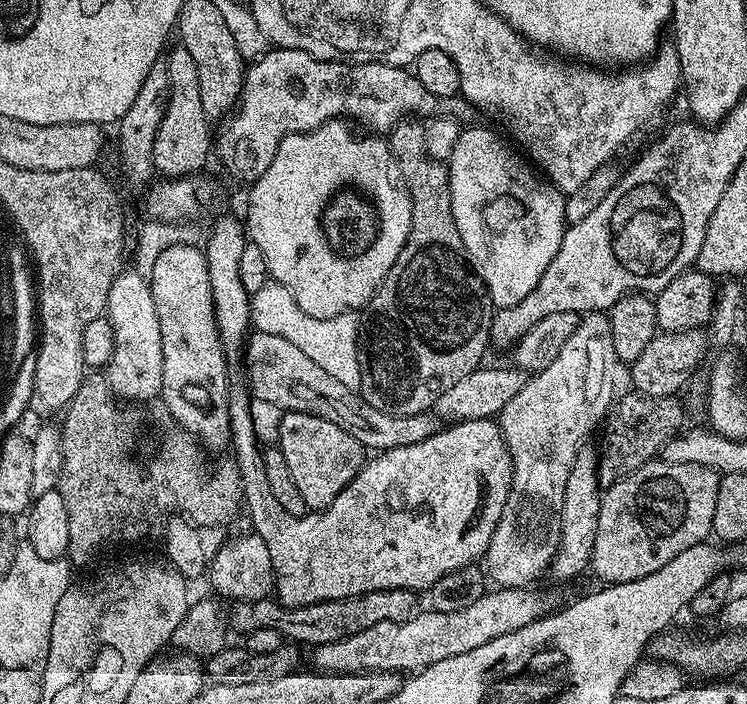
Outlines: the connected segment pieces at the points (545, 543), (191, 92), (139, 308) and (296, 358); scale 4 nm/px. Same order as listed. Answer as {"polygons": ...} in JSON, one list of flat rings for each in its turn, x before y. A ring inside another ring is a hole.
{"polygons":[[[590,312,581,319,580,325,566,338,562,350,541,372,529,375,522,390,507,402,499,412,498,423,508,453,512,456,512,485,506,498,506,510,494,526,494,538,482,560,493,585,501,588,527,588,535,585,540,575,552,567,552,559,560,545,560,515,562,494,566,494,566,478,570,478,570,466,574,466,574,454,589,438,592,427,598,425,613,407,616,392,616,367,614,338,610,322,604,312]],[[176,46,172,53,167,53,168,61,168,105,164,111,162,124,158,126,158,134,154,134,154,150,152,151,152,167,161,177,175,178,178,176,192,176,200,174,208,164,208,155,214,152,214,136,208,127,210,121,202,110,202,94,198,91,198,65,194,63,190,50,183,46]],[[135,270,117,272,110,286,106,319,114,330,114,354,106,365,106,379,110,390,124,402,157,399,162,390,162,330,158,326,158,310,154,310,151,283]],[[253,331,244,346,243,368,244,376,248,379,246,387,257,401,260,399,262,403,284,412,301,412,326,418,326,422,342,426,342,430,346,430,346,434,355,438,365,450,372,451,373,448,376,454,398,446,414,446,414,442,426,442,426,438,439,432,442,427,442,420,432,410,405,416,374,410,374,406,370,406,359,391,337,382,303,350,286,342,286,338,278,338,278,334]]]}

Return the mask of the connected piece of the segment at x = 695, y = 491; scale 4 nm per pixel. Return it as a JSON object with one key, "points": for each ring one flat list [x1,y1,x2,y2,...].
{"points":[[662,458,651,460,643,464,634,474,630,474,624,480,614,482,614,486,603,489,600,497,600,509,598,510,597,532,594,534,593,554,590,565,591,575,604,580,605,585,621,584,622,582,634,582,634,578,646,578,646,574,654,574,654,570,662,570,670,558,682,554,682,550,690,550,690,546,705,543,712,536,712,523,714,522,714,506,718,506,718,486,721,473,715,472,710,466,698,466,698,462,666,462]]}

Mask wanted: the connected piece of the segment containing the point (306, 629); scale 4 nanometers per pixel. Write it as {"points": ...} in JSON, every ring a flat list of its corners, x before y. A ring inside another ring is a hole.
{"points":[[406,588,398,590,378,590,345,600,318,602,301,608,285,608,275,599,237,600,227,609,226,624,229,629,240,632,241,637,249,636,254,630,273,628,278,630,285,641,297,646,317,646,349,638,352,634,361,633,378,622,402,623,413,617,418,608,417,593]]}

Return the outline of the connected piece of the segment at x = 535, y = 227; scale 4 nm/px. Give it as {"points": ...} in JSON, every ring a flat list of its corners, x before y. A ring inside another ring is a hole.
{"points":[[465,127,454,146,454,154,450,154,446,161,454,222,458,226,458,234,462,234,462,246,466,246,468,262,482,278,493,309,509,308,522,302,522,298,538,286,538,278,542,278,546,266,550,266,554,254,558,254,558,246,562,246,566,227,565,193,559,192,543,175,537,174,523,155,515,156,508,149,509,141,501,136,495,136,488,128]]}

